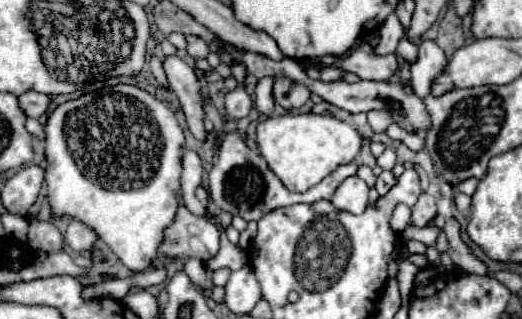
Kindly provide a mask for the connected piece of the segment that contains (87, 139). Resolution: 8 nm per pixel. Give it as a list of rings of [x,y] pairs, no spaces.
[[[115,85],[115,87],[103,87],[99,93],[87,93],[75,101],[67,101],[63,105],[59,105],[47,125],[45,125],[45,157],[47,157],[47,169],[45,169],[45,183],[47,183],[47,197],[49,197],[49,205],[51,205],[51,213],[55,217],[73,217],[83,221],[85,225],[89,225],[99,237],[101,241],[105,241],[105,245],[131,269],[131,271],[145,271],[159,255],[159,245],[163,241],[163,231],[173,223],[175,219],[175,211],[179,207],[177,201],[177,193],[181,189],[181,155],[185,151],[185,135],[183,129],[179,127],[173,111],[161,103],[159,99],[155,99],[153,95],[149,95],[147,91],[135,87],[135,85]]]

